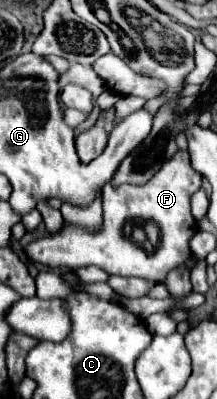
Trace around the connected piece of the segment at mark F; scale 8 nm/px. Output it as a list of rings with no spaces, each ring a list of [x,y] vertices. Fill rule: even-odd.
[[[177,150],[171,160],[161,166],[161,170],[143,186],[119,186],[113,188],[107,184],[103,190],[103,230],[99,234],[89,234],[85,230],[77,230],[77,226],[65,224],[65,230],[61,234],[37,238],[29,242],[23,250],[23,254],[31,262],[39,262],[51,268],[62,266],[65,268],[77,268],[87,266],[101,266],[109,274],[117,276],[137,276],[147,278],[155,284],[163,282],[167,272],[175,266],[183,264],[189,256],[189,238],[195,234],[195,220],[191,216],[189,200],[191,196],[201,188],[201,174],[193,170],[189,152]],[[153,222],[159,230],[157,244],[141,244],[131,238],[131,226],[139,226]]]

